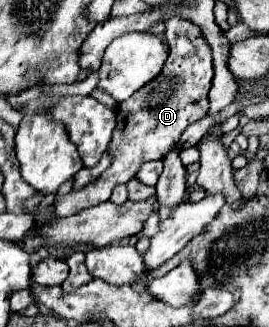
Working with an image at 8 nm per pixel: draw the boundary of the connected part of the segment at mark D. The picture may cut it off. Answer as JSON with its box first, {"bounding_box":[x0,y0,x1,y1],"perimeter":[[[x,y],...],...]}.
{"bounding_box":[56,18,214,216],"perimeter":[[[180,18],[166,22],[164,36],[170,46],[170,56],[162,72],[156,76],[156,80],[144,84],[144,88],[140,88],[140,92],[132,94],[128,100],[116,102],[116,128],[108,144],[108,156],[112,156],[112,164],[78,194],[66,194],[64,198],[56,200],[56,216],[72,216],[84,208],[106,202],[114,186],[124,184],[136,176],[144,162],[162,160],[168,152],[172,152],[172,148],[178,148],[182,132],[206,116],[208,90],[214,76],[212,50],[208,42],[202,38],[196,24]]]}

